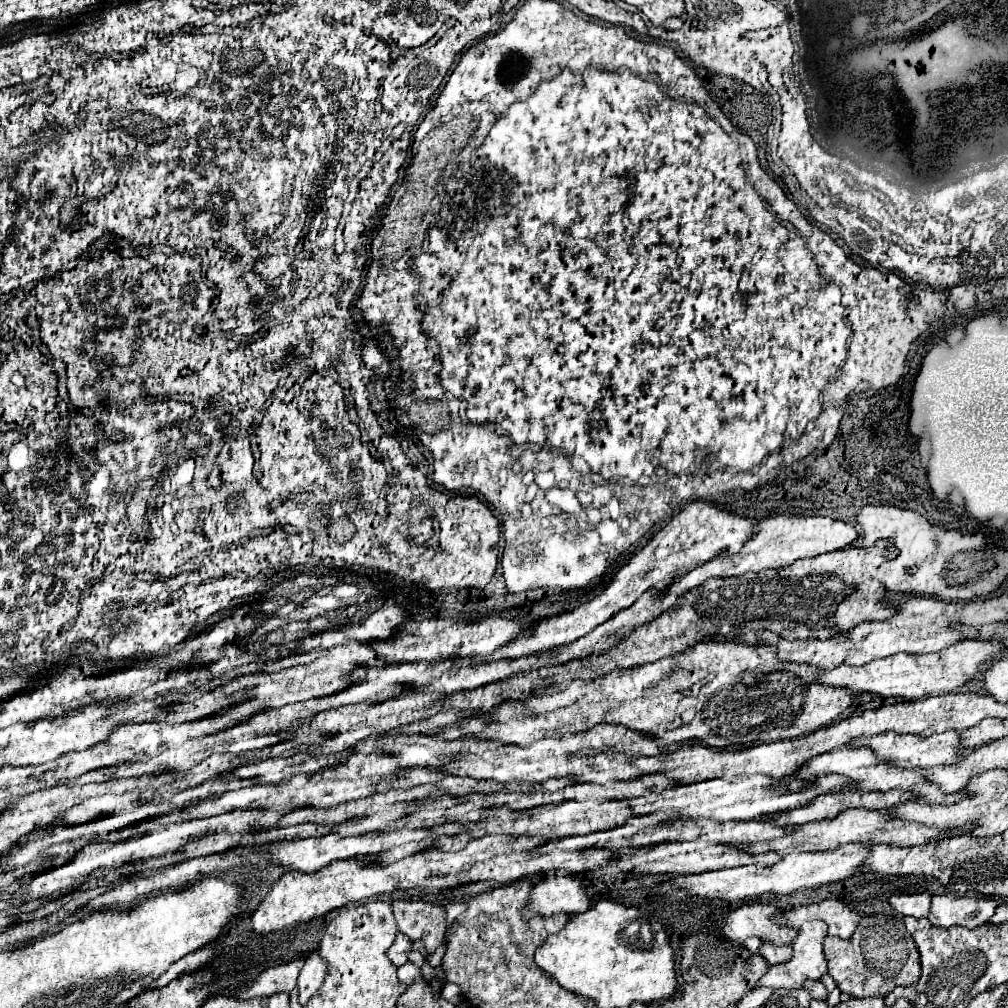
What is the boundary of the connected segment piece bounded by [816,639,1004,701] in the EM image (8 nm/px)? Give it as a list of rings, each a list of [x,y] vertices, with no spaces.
[[[962,639],[944,647],[938,653],[926,655],[906,655],[896,653],[890,657],[882,657],[878,661],[870,661],[866,665],[838,665],[834,669],[818,671],[816,681],[822,685],[842,687],[848,691],[868,691],[882,697],[896,697],[896,699],[922,699],[930,695],[946,695],[958,691],[966,681],[970,681],[978,671],[980,665],[992,659],[998,659],[1002,653],[1002,645],[998,641],[978,641],[978,639]]]

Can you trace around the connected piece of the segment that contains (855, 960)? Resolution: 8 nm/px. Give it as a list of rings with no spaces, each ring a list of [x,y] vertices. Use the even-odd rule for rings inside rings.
[[[894,915],[862,917],[850,941],[840,937],[826,937],[824,953],[828,959],[828,973],[834,977],[838,989],[850,997],[888,995],[896,987],[916,985],[922,973],[920,953],[910,933],[906,933],[902,919]]]

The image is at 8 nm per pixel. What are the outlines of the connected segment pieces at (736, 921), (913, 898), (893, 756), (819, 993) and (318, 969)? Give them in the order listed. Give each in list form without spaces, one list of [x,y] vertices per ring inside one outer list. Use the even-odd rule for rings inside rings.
[[[742,905],[732,911],[722,927],[730,941],[744,943],[748,937],[758,937],[772,945],[790,945],[798,931],[790,925],[776,923],[776,909],[770,905]]]
[[[918,893],[918,895],[896,895],[890,899],[890,905],[898,915],[910,915],[910,917],[926,917],[930,913],[930,901],[932,893]]]
[[[946,731],[940,735],[930,735],[930,737],[922,737],[922,735],[894,735],[894,733],[886,733],[886,735],[874,735],[866,739],[866,745],[874,751],[874,755],[890,765],[900,765],[900,767],[936,767],[936,765],[944,765],[944,763],[956,763],[956,759],[966,753],[968,749],[960,745],[960,733],[958,731]]]
[[[804,981],[802,989],[806,989],[814,999],[824,999],[826,1001],[826,997],[828,997],[828,991],[824,989],[824,985],[820,981]]]
[[[312,953],[302,971],[300,971],[300,977],[298,977],[298,1003],[300,1007],[306,1005],[306,1001],[310,1001],[310,997],[318,991],[318,987],[322,985],[322,977],[326,973],[326,963],[316,955]]]

